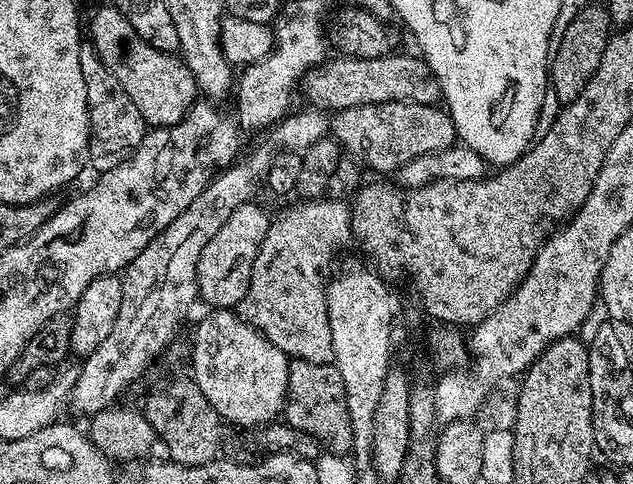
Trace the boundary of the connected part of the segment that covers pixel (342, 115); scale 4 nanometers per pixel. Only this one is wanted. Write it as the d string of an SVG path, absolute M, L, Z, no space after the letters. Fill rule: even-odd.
M408 101L369 103L340 109L330 118L329 129L334 140L356 161L379 173L394 174L405 163L421 155L452 148L457 141L455 124L446 108Z

